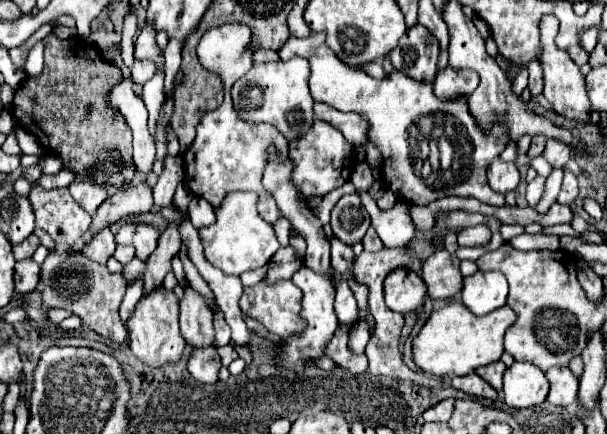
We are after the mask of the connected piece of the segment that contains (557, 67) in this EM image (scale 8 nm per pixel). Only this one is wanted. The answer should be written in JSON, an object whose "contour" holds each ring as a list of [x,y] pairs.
{"contour":[[[543,16],[541,18],[541,54],[537,56],[541,70],[543,70],[543,96],[553,104],[553,110],[559,112],[565,118],[571,120],[583,120],[589,122],[589,98],[587,98],[587,90],[585,90],[585,76],[579,72],[579,66],[569,58],[569,54],[561,48],[555,46],[555,36],[559,30],[559,22],[555,16]]]}

